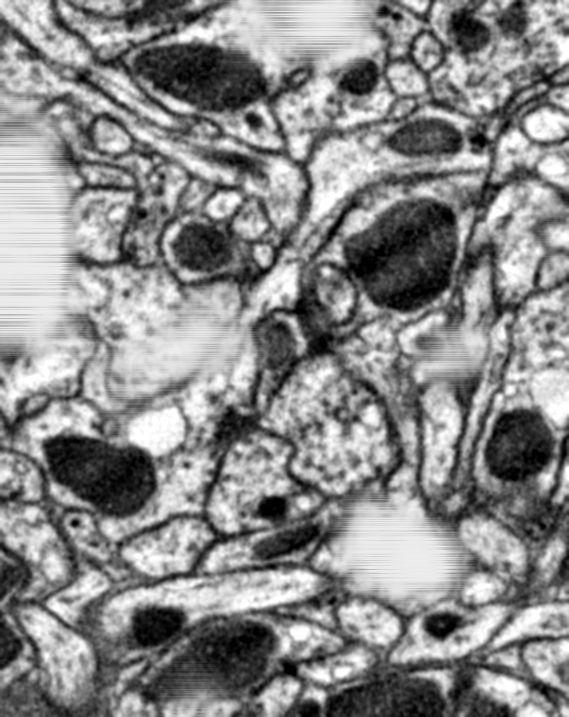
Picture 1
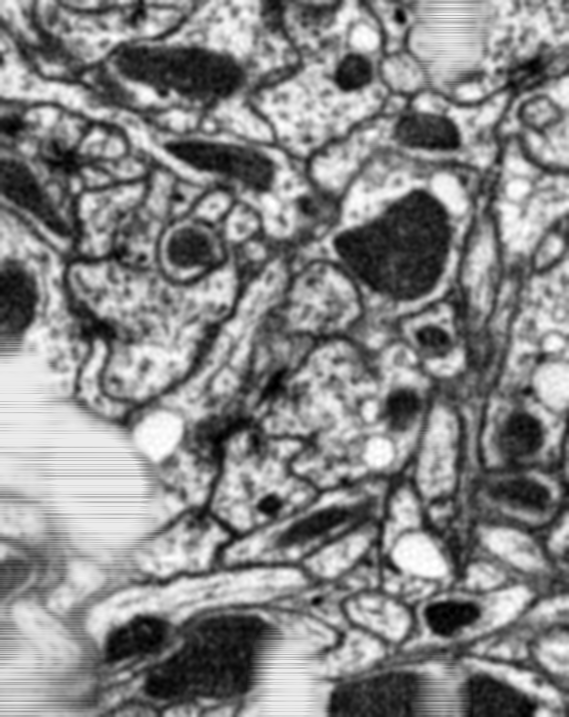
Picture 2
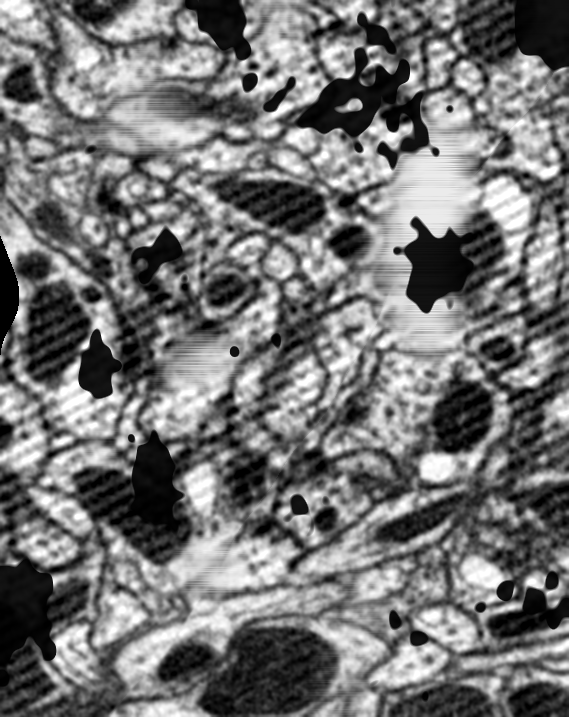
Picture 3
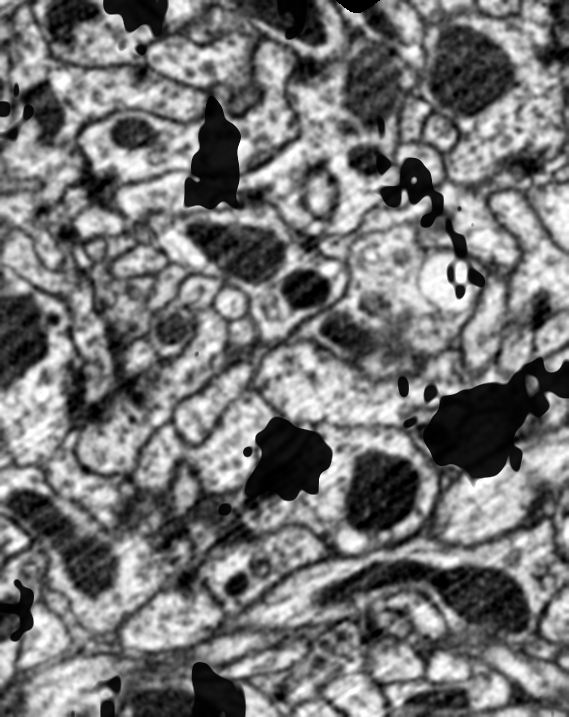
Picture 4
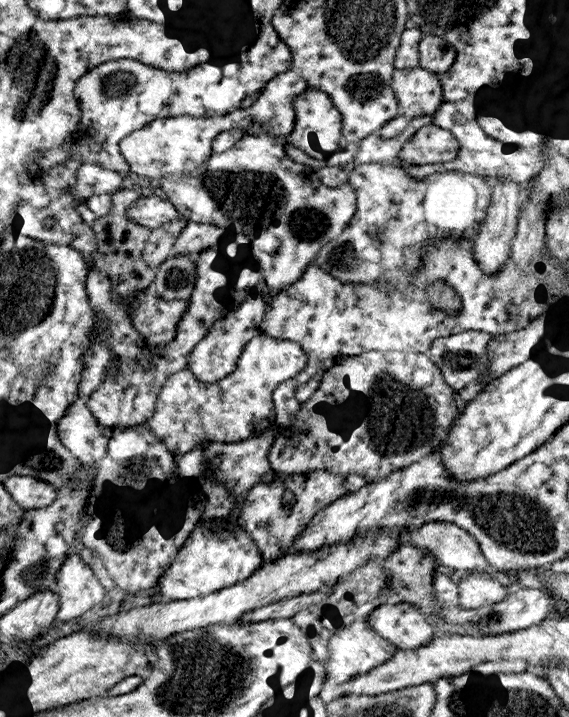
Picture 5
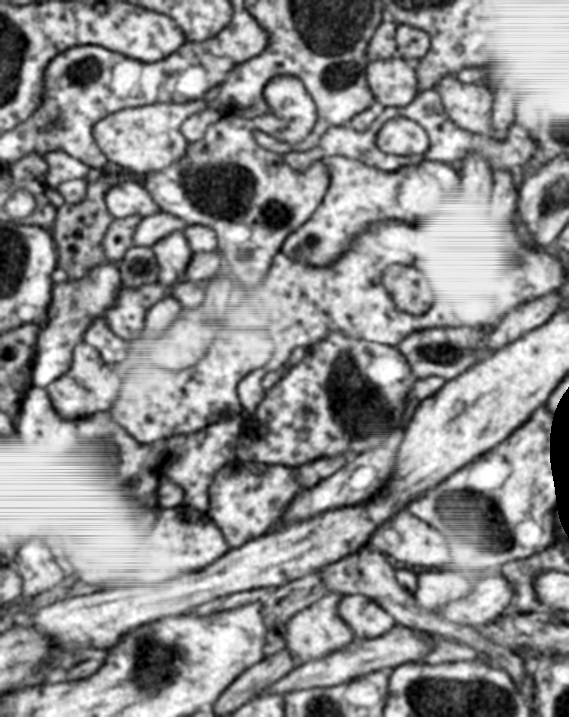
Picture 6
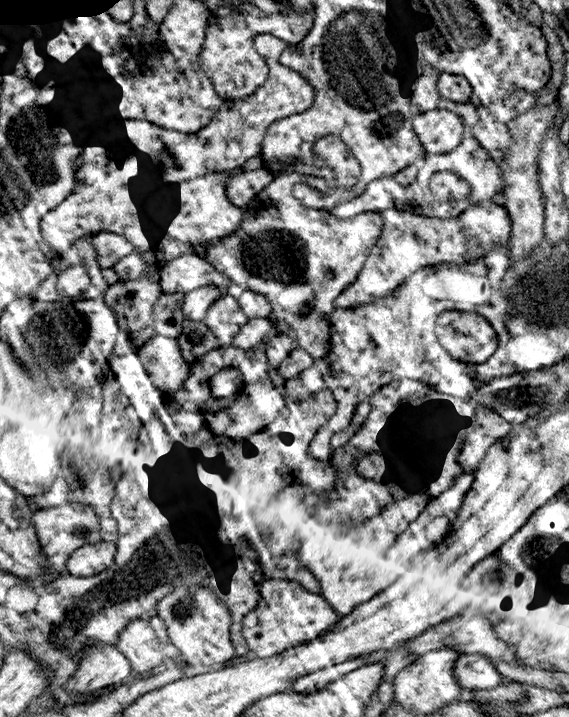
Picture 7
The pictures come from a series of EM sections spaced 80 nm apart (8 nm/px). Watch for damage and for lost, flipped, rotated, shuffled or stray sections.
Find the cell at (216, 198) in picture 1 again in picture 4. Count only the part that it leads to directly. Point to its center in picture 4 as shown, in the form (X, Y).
(197, 292)

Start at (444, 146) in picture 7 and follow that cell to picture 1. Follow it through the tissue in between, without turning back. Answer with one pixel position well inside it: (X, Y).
(407, 81)

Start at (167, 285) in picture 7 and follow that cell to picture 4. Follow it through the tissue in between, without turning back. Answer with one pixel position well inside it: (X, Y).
(141, 260)

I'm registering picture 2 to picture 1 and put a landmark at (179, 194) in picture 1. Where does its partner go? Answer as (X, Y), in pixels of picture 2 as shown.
(171, 193)

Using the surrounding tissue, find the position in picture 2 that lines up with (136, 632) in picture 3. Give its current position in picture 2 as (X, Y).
(94, 594)

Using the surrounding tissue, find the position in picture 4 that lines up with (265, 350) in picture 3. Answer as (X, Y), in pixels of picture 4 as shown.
(209, 388)

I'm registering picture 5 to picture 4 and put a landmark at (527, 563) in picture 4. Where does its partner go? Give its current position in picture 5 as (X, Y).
(550, 479)

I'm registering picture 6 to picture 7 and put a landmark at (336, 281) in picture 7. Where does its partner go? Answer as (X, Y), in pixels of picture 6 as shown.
(285, 222)

